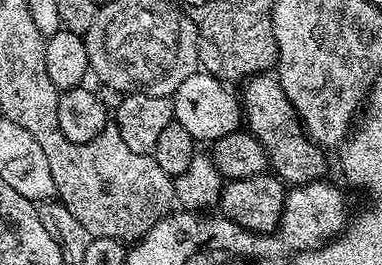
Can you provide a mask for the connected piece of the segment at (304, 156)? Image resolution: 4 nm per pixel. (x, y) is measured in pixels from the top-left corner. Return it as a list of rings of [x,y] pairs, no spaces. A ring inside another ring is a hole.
[[[269,71],[257,73],[244,82],[243,88],[245,93],[242,92],[240,98],[244,128],[255,139],[259,139],[267,151],[272,172],[289,187],[322,180],[326,176],[326,150],[306,137],[305,127],[298,119],[295,107],[291,107],[291,99],[287,99],[276,76]]]

